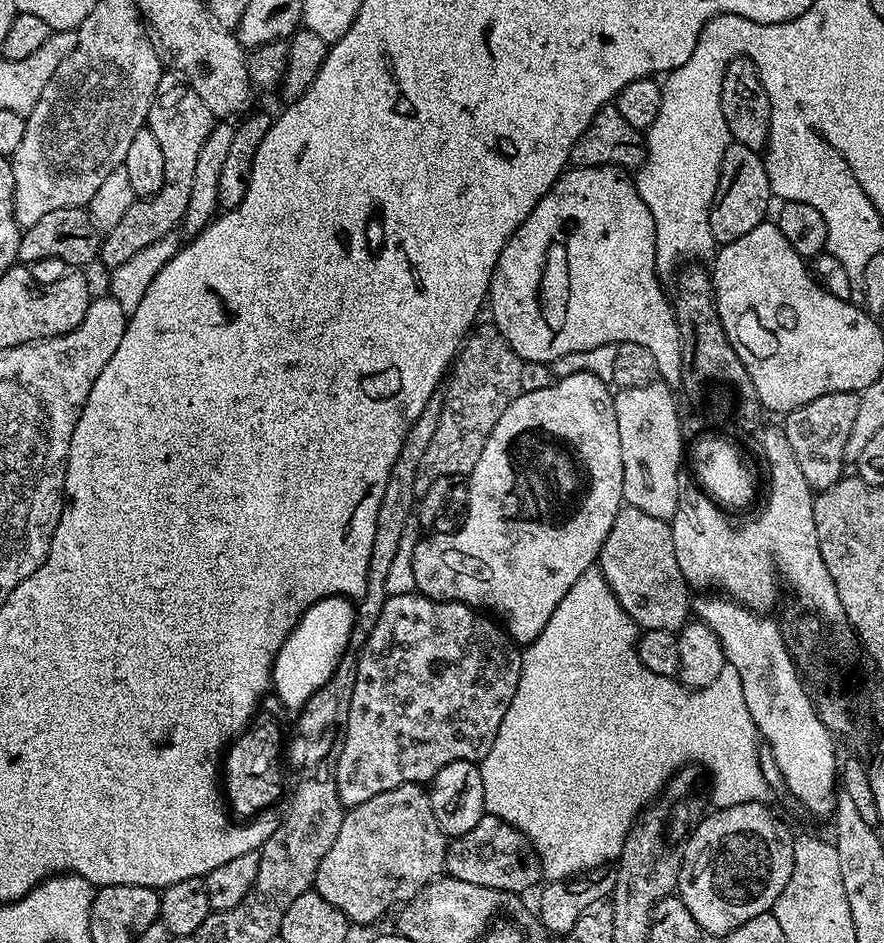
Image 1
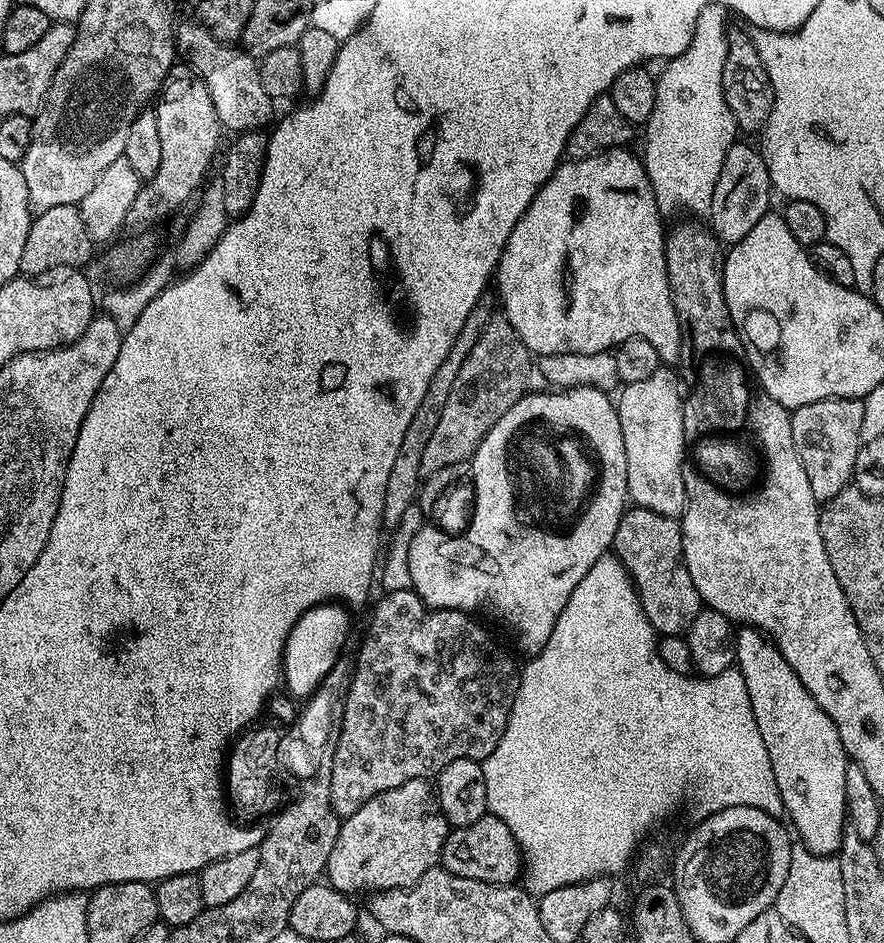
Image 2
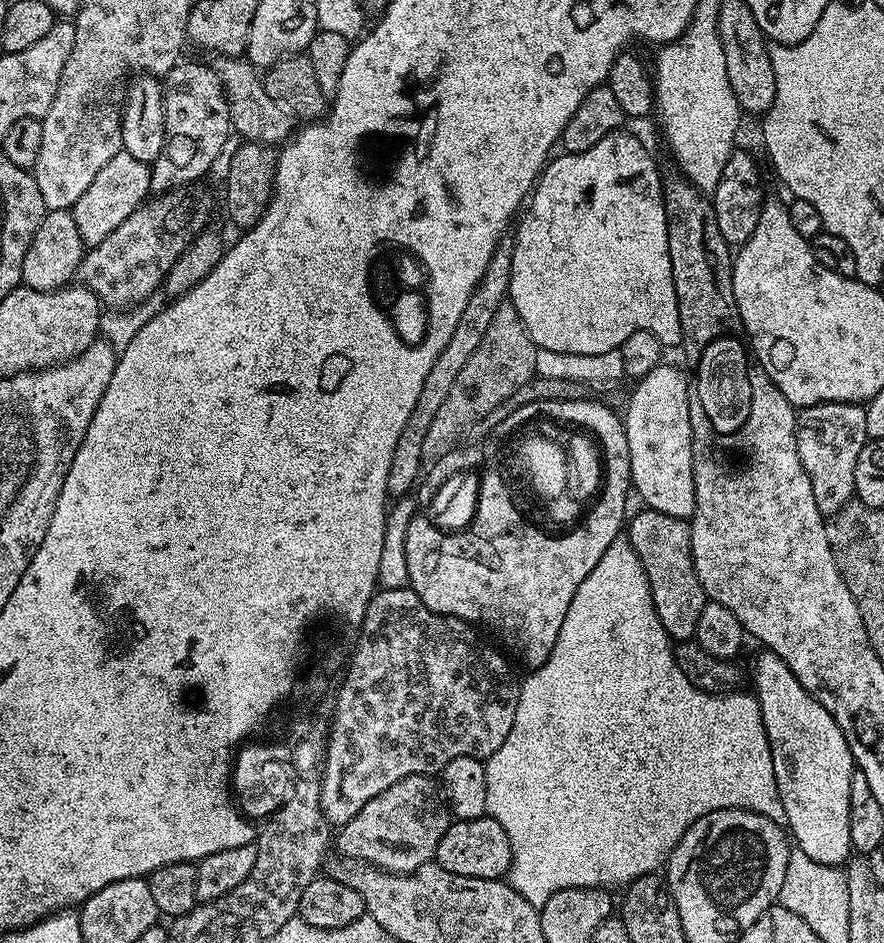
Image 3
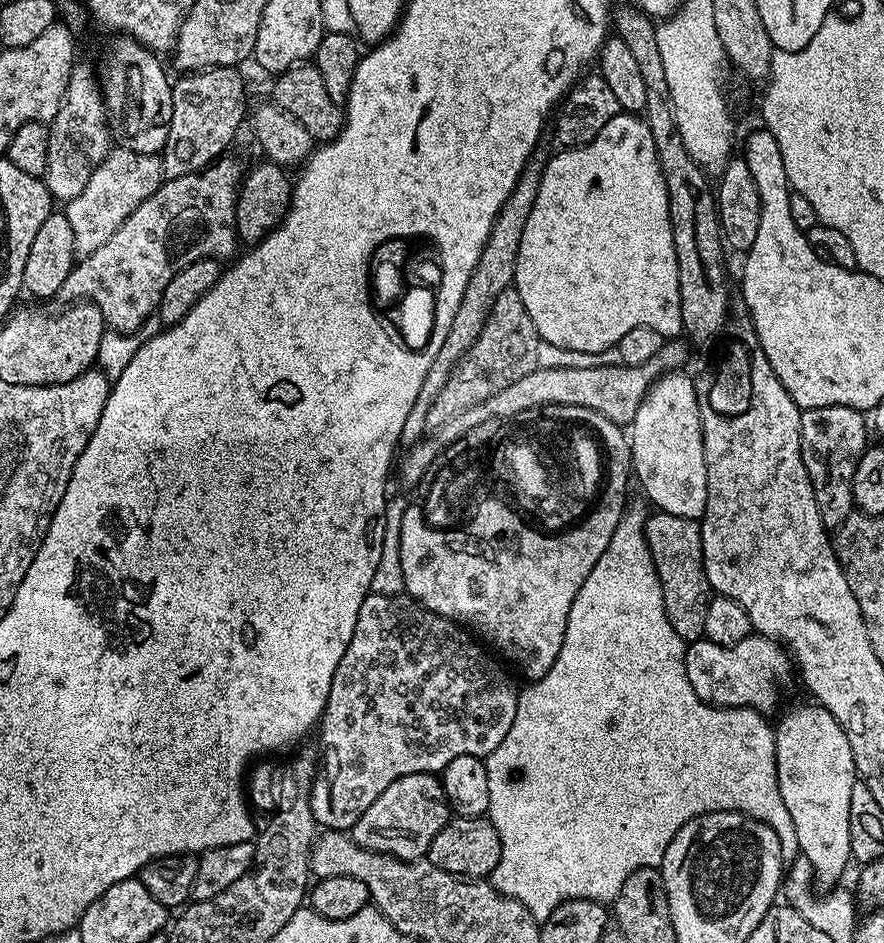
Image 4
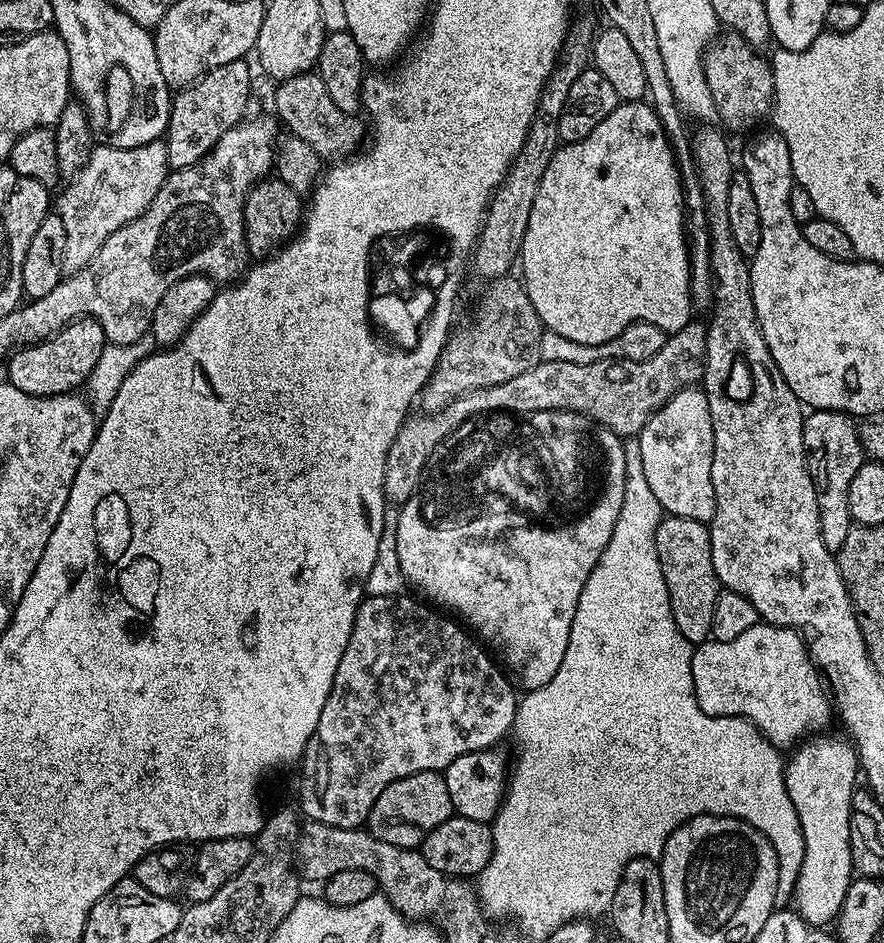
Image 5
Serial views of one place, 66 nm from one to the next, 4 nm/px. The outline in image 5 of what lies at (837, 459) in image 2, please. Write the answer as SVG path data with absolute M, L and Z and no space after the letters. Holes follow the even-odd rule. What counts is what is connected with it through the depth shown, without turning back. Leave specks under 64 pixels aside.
M825 408L809 411L804 417L804 451L808 458L808 470L816 481L822 542L826 542L828 549L835 554L854 526L850 514L850 478L858 474L866 459L857 421L847 412L831 412Z

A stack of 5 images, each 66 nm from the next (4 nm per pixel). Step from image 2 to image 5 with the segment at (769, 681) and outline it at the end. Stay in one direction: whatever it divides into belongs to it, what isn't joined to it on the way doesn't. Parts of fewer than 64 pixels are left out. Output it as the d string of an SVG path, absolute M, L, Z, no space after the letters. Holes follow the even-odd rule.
M816 734L805 739L791 753L793 756L787 757L784 765L786 790L790 794L790 800L794 802L794 810L798 810L798 822L802 822L802 836L806 838L806 858L798 874L794 908L805 922L813 926L829 925L839 915L842 902L846 898L846 890L854 879L850 854L850 810L852 809L852 794L858 788L856 784L858 757L855 747L847 739L844 741L836 736L824 735L828 734Z

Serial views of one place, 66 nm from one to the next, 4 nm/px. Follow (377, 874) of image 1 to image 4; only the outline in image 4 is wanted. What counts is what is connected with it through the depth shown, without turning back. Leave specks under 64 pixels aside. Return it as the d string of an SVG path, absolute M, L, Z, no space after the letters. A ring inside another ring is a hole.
M430 772L406 774L390 782L390 786L386 786L386 790L374 798L370 810L358 818L350 835L358 846L371 852L384 852L399 860L418 860L427 857L434 834L438 834L449 819L450 809L441 777Z

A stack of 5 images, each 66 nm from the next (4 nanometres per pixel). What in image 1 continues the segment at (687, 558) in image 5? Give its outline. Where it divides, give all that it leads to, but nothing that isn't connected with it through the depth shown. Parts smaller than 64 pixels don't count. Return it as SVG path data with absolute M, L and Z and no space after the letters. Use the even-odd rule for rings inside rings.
M621 507L618 518L614 518L614 526L610 526L610 534L606 534L598 567L637 629L676 634L688 623L694 608L694 596L691 596L693 593L682 570L678 570L669 521L642 514L637 508Z

